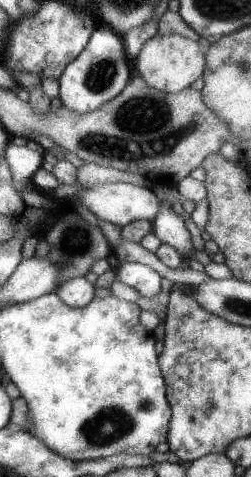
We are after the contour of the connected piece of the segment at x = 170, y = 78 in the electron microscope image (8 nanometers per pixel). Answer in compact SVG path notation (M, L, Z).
M154 34L135 57L135 73L142 76L152 87L164 93L175 94L190 87L204 75L206 54L200 49L198 40L182 37L182 34Z

